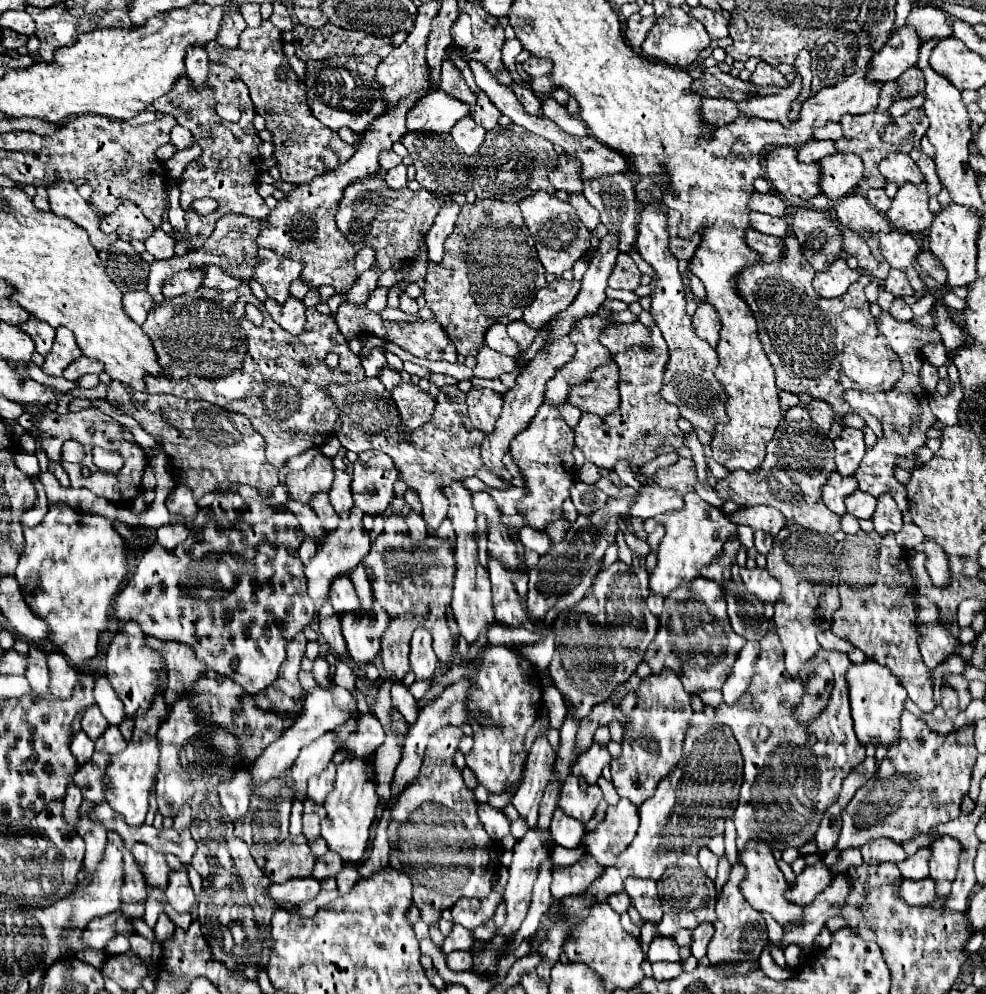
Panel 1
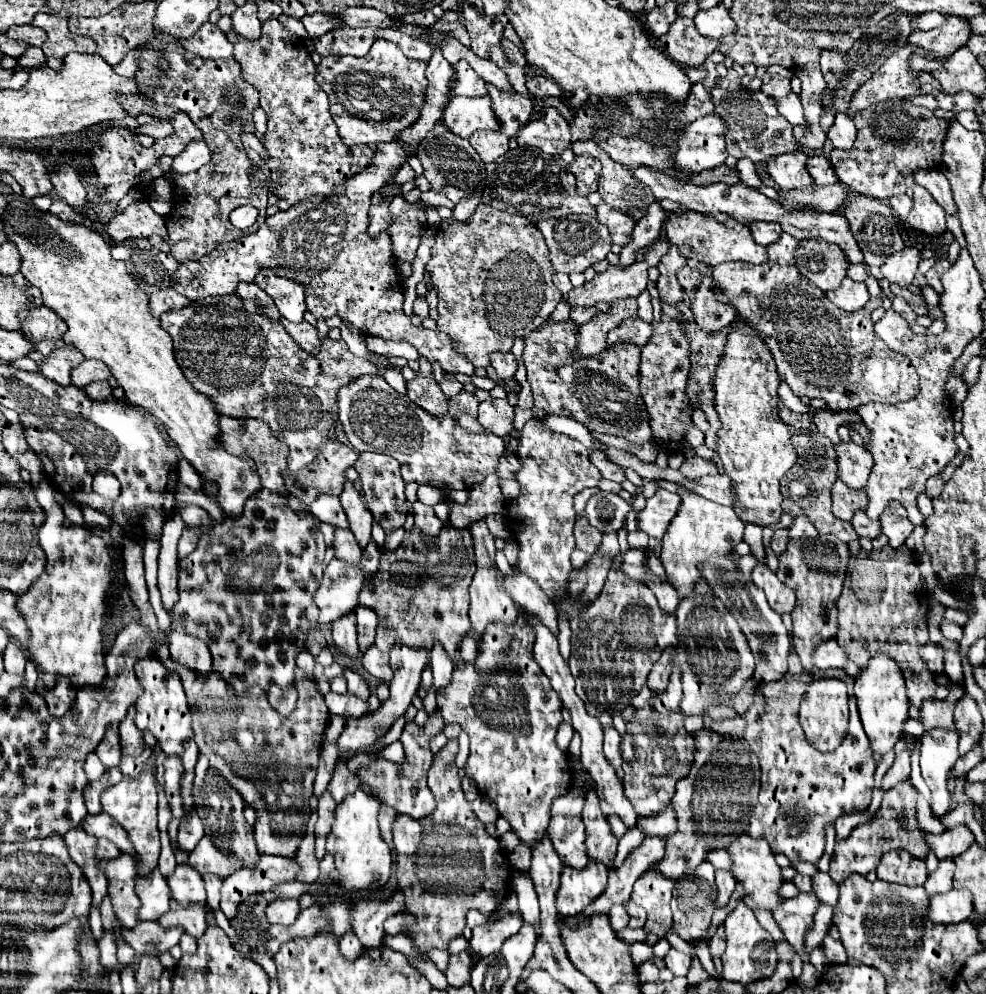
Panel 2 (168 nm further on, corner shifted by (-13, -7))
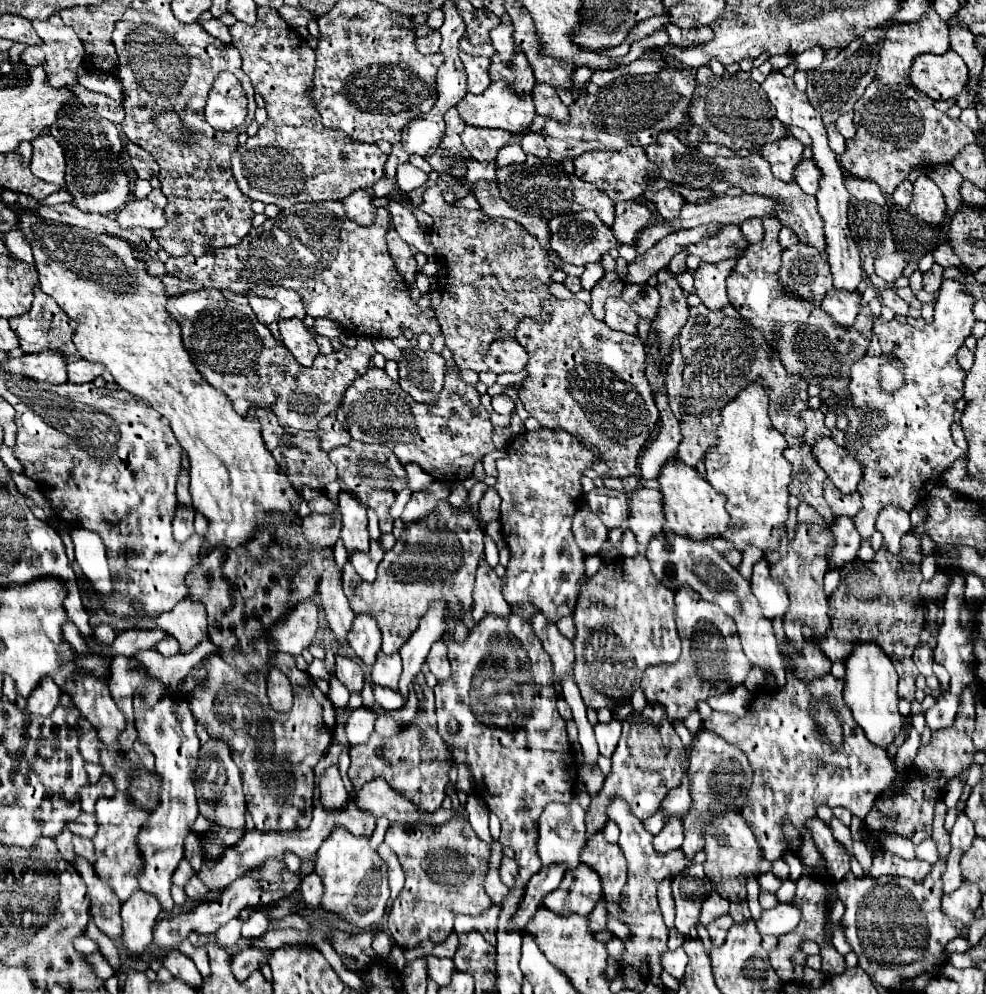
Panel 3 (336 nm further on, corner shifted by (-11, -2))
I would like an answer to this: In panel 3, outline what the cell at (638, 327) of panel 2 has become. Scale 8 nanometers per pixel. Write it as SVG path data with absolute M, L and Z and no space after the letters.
M607 299L605 323L611 329L635 335L637 333L637 321L639 321L639 317L635 315L635 311L631 311L631 307L627 307L627 303L623 299Z

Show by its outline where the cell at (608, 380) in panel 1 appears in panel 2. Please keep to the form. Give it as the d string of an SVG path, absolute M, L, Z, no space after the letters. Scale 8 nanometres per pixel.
M571 322L553 324L553 326L541 326L529 336L525 336L525 350L523 350L523 362L527 368L527 380L533 390L533 402L535 402L535 418L545 418L547 414L557 416L569 416L581 424L585 424L589 430L605 432L613 436L623 436L635 444L645 444L651 438L651 428L647 420L647 410L643 404L643 398L639 394L639 354L641 348L635 344L617 344L613 348L607 348L605 352L577 360L571 356L571 350L577 344L577 326Z

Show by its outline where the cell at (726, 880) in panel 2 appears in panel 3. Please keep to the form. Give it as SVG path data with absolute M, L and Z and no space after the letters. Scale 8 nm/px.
M711 891L705 901L703 901L703 909L701 909L701 919L699 919L699 925L701 927L707 927L713 919L725 915L729 911L729 901L719 897L715 891Z

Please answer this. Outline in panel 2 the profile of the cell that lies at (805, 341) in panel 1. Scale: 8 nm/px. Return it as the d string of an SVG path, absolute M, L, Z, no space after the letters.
M781 234L781 238L767 246L769 260L761 266L749 266L741 262L731 264L719 264L713 268L711 278L717 286L717 298L733 304L739 308L739 316L749 320L761 336L767 342L767 348L771 350L777 372L783 382L793 390L795 396L807 396L807 398L821 398L825 400L827 408L833 412L845 412L855 410L857 406L865 402L903 402L911 400L919 392L919 376L909 362L909 358L901 352L893 352L887 348L887 344L873 332L873 320L871 310L881 306L881 298L871 298L861 310L857 312L845 312L831 304L831 300L817 288L815 284L809 284L809 280L801 278L797 266L795 266L795 250L799 246L799 240Z

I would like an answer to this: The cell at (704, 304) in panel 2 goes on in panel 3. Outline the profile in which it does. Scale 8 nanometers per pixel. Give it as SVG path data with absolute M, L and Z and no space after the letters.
M737 257L719 261L719 263L701 263L699 269L695 271L695 293L709 309L717 311L729 303L725 281L733 271L735 263L737 263Z

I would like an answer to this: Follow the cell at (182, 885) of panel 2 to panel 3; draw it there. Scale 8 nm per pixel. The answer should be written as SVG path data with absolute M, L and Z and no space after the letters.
M181 861L179 867L177 867L177 871L173 873L173 883L179 885L179 887L185 887L187 881L189 881L193 875L195 875L195 871L191 869L189 861Z

